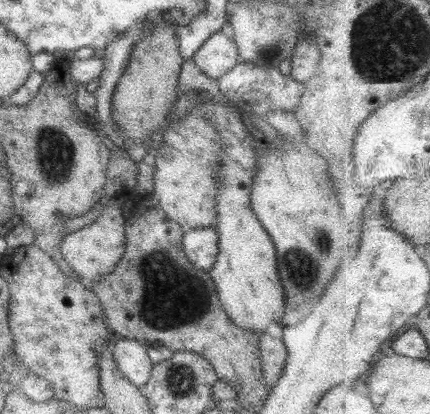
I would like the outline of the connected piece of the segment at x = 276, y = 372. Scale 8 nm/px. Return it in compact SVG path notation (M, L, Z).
M260 333L258 338L261 374L266 389L270 389L281 376L287 358L287 350L281 339Z

